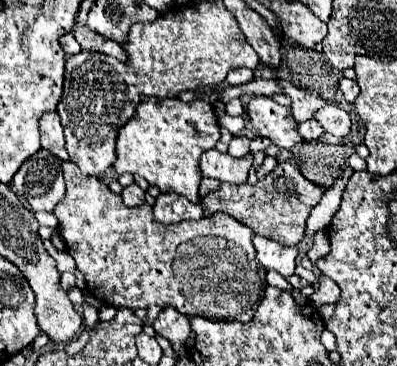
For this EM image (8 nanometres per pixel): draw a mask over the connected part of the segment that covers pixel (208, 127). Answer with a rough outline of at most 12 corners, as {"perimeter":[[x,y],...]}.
{"perimeter":[[149,97],[117,137],[115,171],[199,203],[209,101]]}

